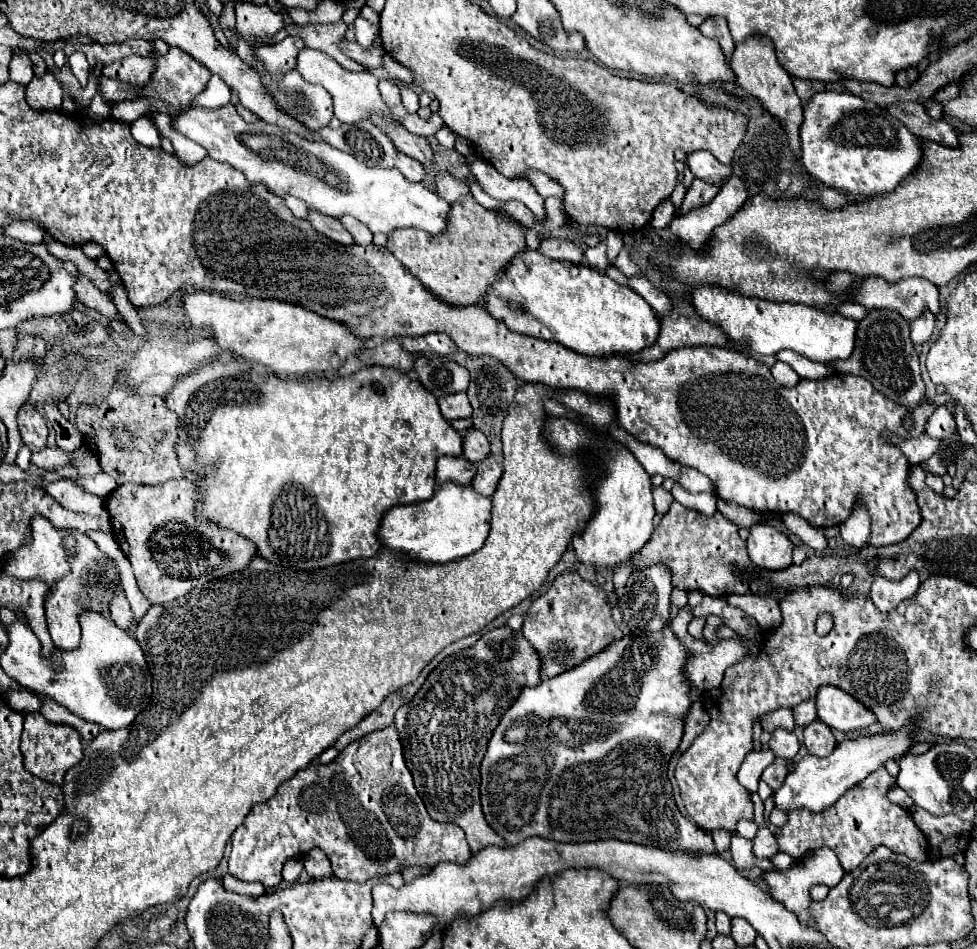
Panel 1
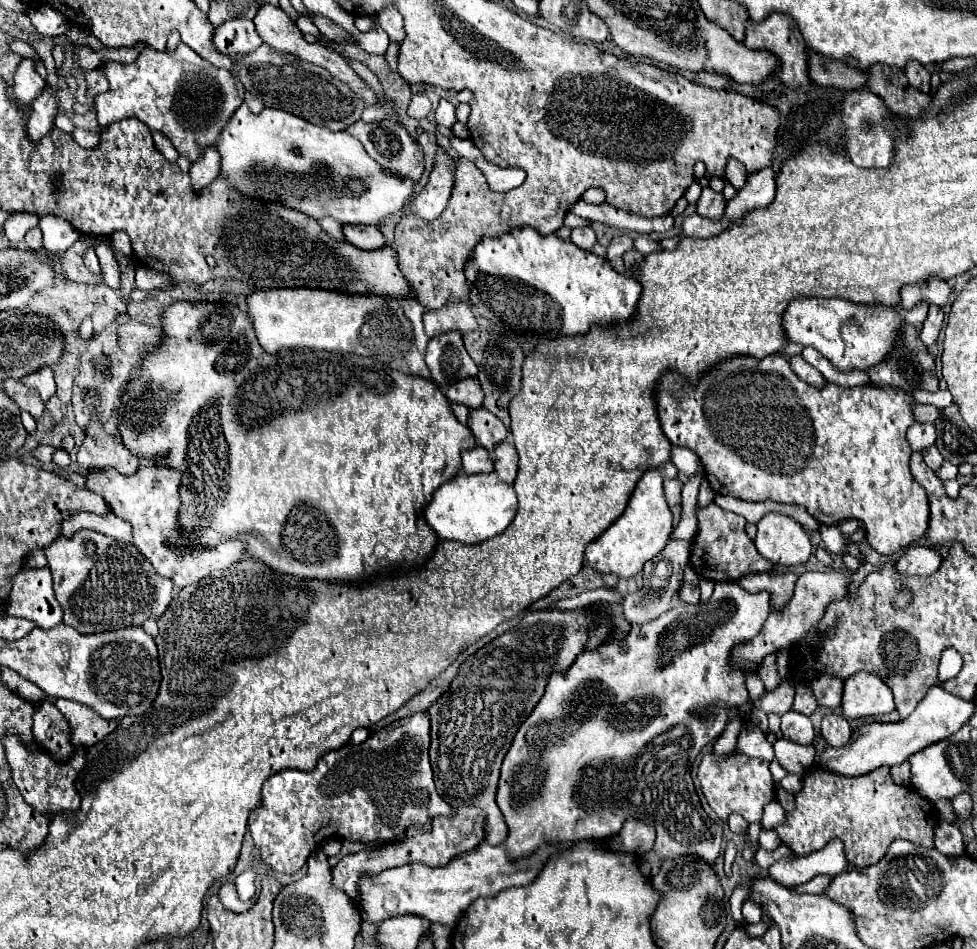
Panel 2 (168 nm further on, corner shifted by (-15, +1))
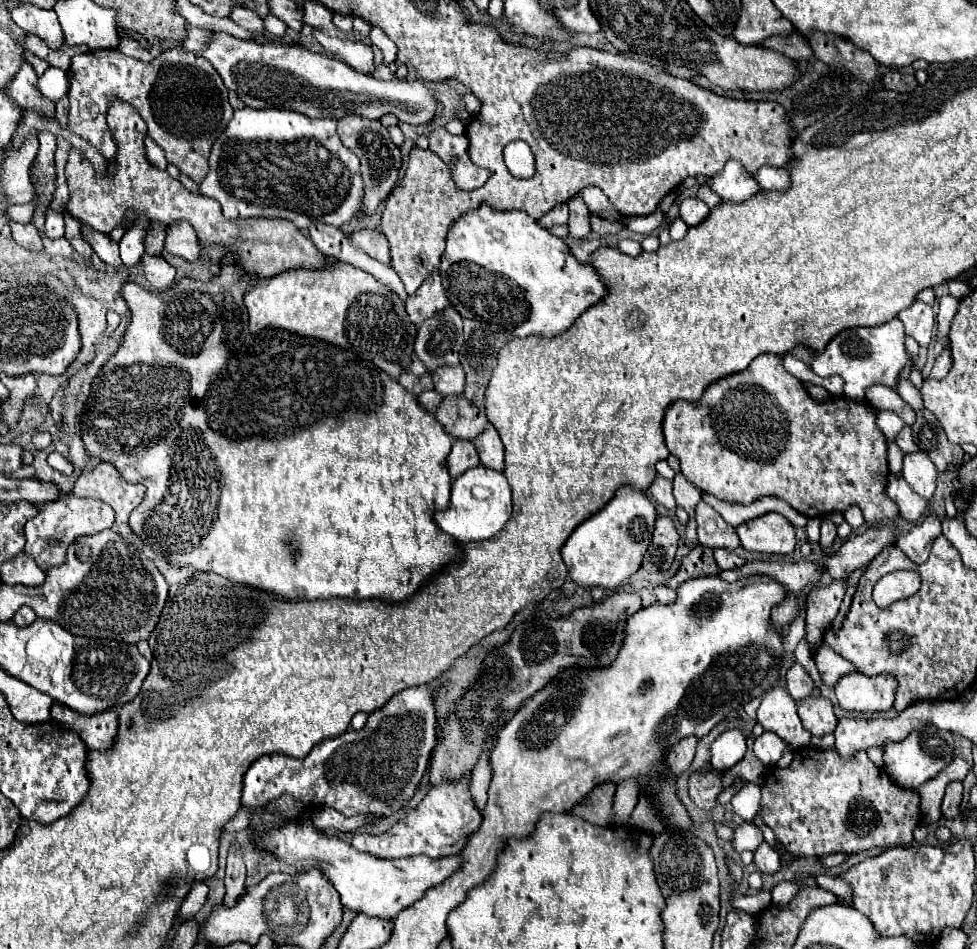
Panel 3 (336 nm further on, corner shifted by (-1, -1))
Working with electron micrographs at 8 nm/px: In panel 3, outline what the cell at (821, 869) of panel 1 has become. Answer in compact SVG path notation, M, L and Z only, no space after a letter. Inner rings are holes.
M763 842L763 844L753 852L753 862L755 862L757 870L763 872L763 874L773 874L773 872L781 870L779 854L777 854L767 842Z

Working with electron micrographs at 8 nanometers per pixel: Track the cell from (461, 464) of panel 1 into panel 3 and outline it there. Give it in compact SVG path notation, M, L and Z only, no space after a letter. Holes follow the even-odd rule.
M453 440L453 448L451 454L447 456L447 466L449 466L449 474L451 478L461 476L465 470L475 468L479 464L479 456L477 450L473 446L471 440Z

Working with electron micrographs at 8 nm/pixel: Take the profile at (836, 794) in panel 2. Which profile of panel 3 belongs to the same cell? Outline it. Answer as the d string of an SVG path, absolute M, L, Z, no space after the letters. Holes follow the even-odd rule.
M799 748L795 750L795 758L793 762L787 766L787 768L779 768L779 766L769 766L767 772L765 772L765 782L761 784L761 820L765 822L765 826L769 826L777 838L777 842L795 858L823 858L827 854L835 854L835 852L847 852L847 854L859 854L863 850L869 850L869 848L875 848L875 846L883 846L883 848L889 848L889 846L903 846L903 844L909 844L913 840L913 828L919 824L919 818L921 818L921 810L919 810L919 792L917 790L905 790L901 786L897 786L889 774L885 774L883 768L877 768L869 758L867 758L867 752L861 750L861 754L855 754L853 758L849 758L849 762L845 762L837 750L833 748L825 748L825 750L819 750L819 748Z

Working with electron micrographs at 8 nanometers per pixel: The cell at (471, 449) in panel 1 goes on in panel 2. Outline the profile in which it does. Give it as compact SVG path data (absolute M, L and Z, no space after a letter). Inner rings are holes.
M485 408L471 410L469 428L471 428L477 444L487 448L487 450L493 450L507 436L507 430L505 430L503 422L497 416L493 416L491 412L487 412Z

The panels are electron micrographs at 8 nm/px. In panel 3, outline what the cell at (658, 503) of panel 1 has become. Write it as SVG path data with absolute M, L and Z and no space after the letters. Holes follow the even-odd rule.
M661 476L655 478L653 486L649 488L649 492L655 496L657 502L661 502L667 510L675 510L677 504L675 504L675 496L673 496L673 482L671 480L665 480Z

